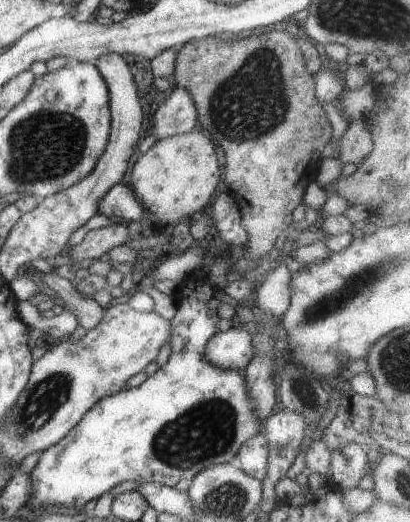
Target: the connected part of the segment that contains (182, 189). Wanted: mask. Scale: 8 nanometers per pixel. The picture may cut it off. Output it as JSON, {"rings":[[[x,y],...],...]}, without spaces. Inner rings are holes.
{"rings":[[[195,129],[156,141],[132,166],[130,182],[136,198],[149,211],[152,220],[160,221],[161,226],[176,226],[183,219],[192,220],[201,215],[208,207],[220,182],[220,174],[222,172],[214,144],[200,129]]]}

